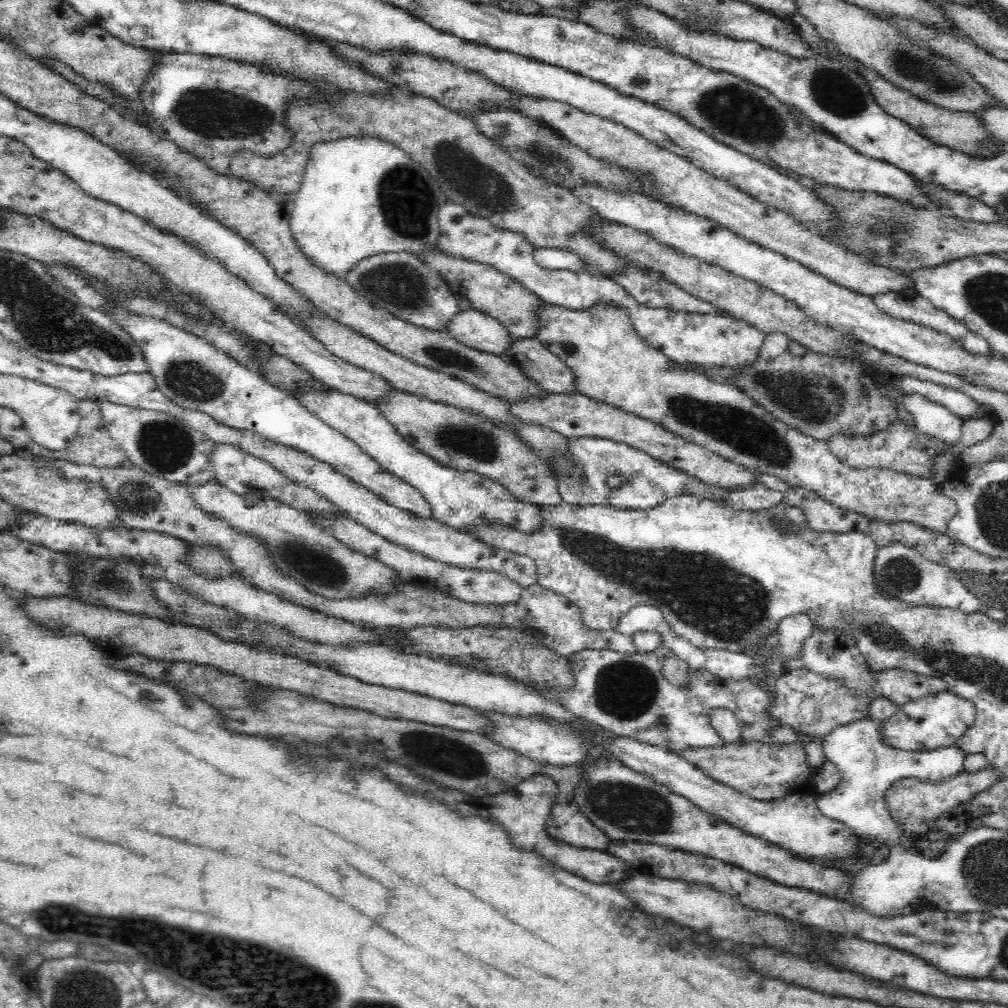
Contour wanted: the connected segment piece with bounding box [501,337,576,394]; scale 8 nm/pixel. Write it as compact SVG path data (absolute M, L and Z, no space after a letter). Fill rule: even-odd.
M534 337L514 339L511 348L501 356L518 365L520 371L540 387L541 392L568 394L576 391L572 368Z

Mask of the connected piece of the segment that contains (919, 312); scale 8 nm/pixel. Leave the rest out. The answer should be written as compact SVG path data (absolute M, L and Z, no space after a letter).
M912 290L908 291L888 291L887 293L876 293L873 296L873 302L876 303L878 309L886 314L889 314L892 318L905 320L906 322L920 324L921 326L932 328L938 332L948 335L949 338L959 343L965 352L969 354L984 355L991 354L988 342L984 337L977 335L975 332L968 330L965 324L962 324L959 320L952 318L947 312L944 312L940 308L936 308L932 302L925 299L923 296L915 294Z

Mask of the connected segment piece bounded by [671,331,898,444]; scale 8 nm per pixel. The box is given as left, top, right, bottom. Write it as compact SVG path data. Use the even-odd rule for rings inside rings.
M783 332L768 333L756 360L740 370L680 365L675 361L671 362L671 368L687 368L720 384L734 385L774 419L825 444L837 433L852 438L872 436L872 433L884 432L898 420L895 403L876 390L870 374L860 364L810 351Z

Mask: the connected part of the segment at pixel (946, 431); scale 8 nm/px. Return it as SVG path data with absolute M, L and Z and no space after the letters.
M920 393L907 394L902 404L912 414L920 433L949 447L960 442L964 420L952 414L945 406L930 401Z

